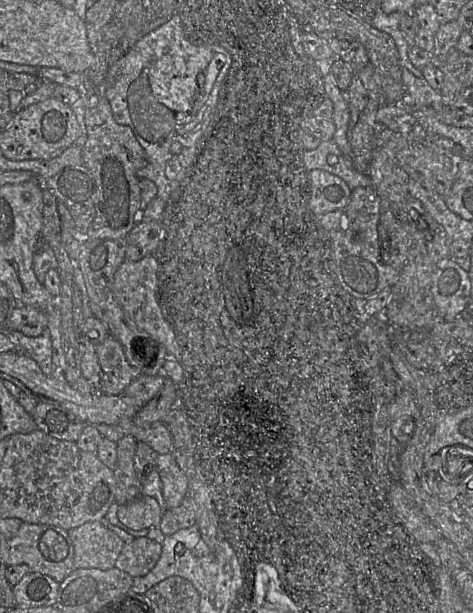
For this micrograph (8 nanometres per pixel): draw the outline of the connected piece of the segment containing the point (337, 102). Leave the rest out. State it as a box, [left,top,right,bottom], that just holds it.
[315,58,351,157]

